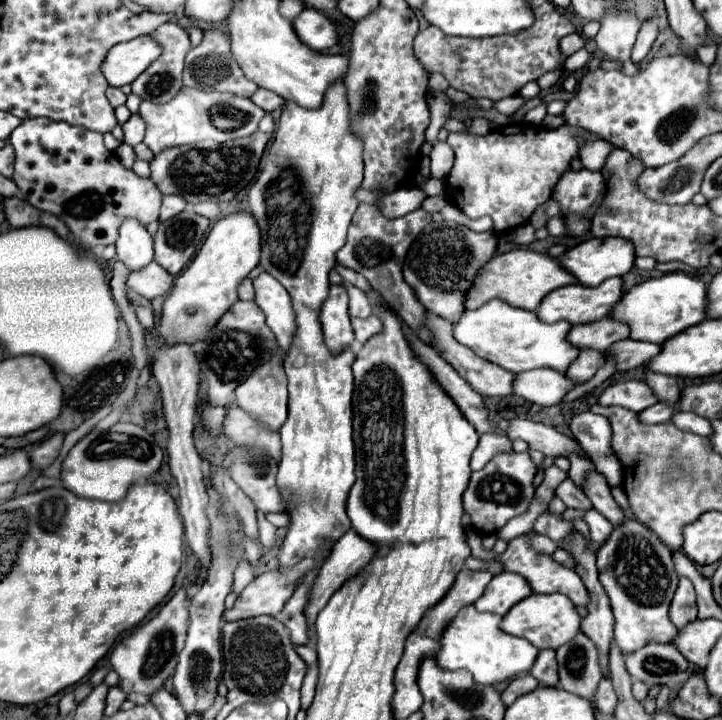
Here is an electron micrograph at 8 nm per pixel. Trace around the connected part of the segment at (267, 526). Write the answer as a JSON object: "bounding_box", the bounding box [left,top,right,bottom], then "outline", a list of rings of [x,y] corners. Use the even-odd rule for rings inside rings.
{"bounding_box":[257,512,276,548],"outline":[[[263,512],[257,513],[257,522],[259,528],[259,539],[263,545],[269,545],[271,548],[275,542],[276,528],[266,519]]]}

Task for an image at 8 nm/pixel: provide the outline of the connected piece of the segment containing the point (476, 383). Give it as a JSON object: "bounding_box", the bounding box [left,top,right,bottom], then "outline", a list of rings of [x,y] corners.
{"bounding_box":[427,312,513,396],"outline":[[[427,312],[427,328],[433,334],[431,338],[431,346],[469,382],[469,386],[479,392],[481,396],[509,396],[511,394],[511,384],[513,384],[513,374],[511,372],[503,372],[503,368],[491,364],[489,360],[481,360],[479,356],[475,356],[471,350],[467,350],[465,346],[461,346],[455,338],[453,338],[453,324],[437,314]]]}

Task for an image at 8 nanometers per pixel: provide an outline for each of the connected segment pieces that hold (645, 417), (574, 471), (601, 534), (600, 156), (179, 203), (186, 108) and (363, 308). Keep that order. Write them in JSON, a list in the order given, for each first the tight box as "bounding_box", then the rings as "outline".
[{"bounding_box":[639,404,673,424],"outline":[[[653,404],[651,408],[639,412],[639,422],[643,424],[661,424],[661,422],[669,422],[673,414],[673,408],[669,404]]]},{"bounding_box":[567,456,595,490],"outline":[[[569,456],[569,462],[571,462],[571,468],[569,468],[567,474],[575,482],[575,486],[579,486],[583,490],[587,476],[591,472],[595,472],[595,466],[593,466],[591,460],[579,460],[579,456]]]},{"bounding_box":[563,508,613,544],"outline":[[[569,508],[569,510],[563,512],[563,518],[571,520],[571,522],[575,518],[583,518],[587,522],[587,526],[591,528],[593,542],[597,542],[597,544],[603,544],[611,536],[611,532],[613,532],[611,522],[605,516],[599,516],[599,512],[595,512],[595,510],[591,510],[591,512],[579,512],[579,510],[571,510]]]},{"bounding_box":[579,140,613,170],"outline":[[[583,140],[583,144],[579,144],[579,160],[589,170],[601,170],[611,150],[613,148],[605,140],[591,140],[591,142]]]},{"bounding_box":[161,194,187,220],"outline":[[[165,194],[163,196],[163,204],[161,204],[161,220],[169,220],[173,216],[177,216],[179,212],[183,212],[187,206],[187,202],[181,196],[173,196],[173,194]]]},{"bounding_box":[139,86,265,152],"outline":[[[183,86],[179,94],[165,104],[141,102],[139,114],[147,124],[147,134],[143,142],[153,152],[161,152],[163,148],[179,146],[179,144],[193,144],[207,138],[215,142],[243,138],[255,132],[259,120],[265,116],[265,112],[259,106],[255,106],[249,98],[239,98],[225,92],[203,92],[187,86]]]},{"bounding_box":[347,286,373,318],"outline":[[[347,286],[347,292],[349,292],[349,314],[353,318],[369,318],[373,314],[369,298],[363,292],[359,292],[359,288]]]}]

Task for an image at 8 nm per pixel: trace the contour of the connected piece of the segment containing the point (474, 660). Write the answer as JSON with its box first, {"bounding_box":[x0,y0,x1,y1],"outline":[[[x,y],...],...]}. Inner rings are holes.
{"bounding_box":[435,604,539,684],"outline":[[[467,604],[457,612],[457,616],[441,632],[435,660],[441,668],[447,668],[447,670],[459,670],[459,668],[469,670],[477,684],[499,684],[507,678],[527,674],[537,654],[539,650],[531,642],[505,634],[499,628],[497,614],[477,612],[473,604]]]}

